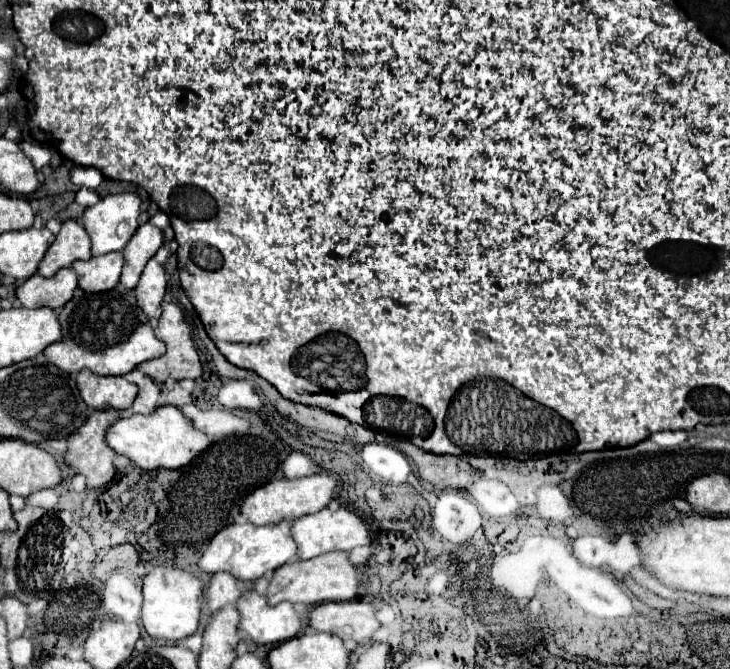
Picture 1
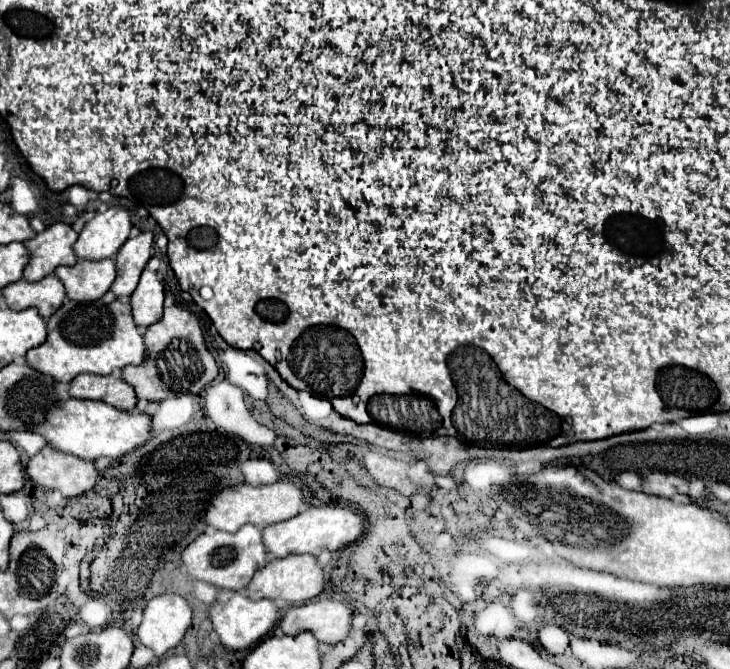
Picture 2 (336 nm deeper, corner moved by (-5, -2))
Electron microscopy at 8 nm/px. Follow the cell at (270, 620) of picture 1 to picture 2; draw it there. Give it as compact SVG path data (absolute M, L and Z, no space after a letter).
M220 590L216 602L212 604L210 614L212 614L214 632L218 634L220 642L232 650L242 650L242 648L248 648L248 646L260 642L280 622L278 608L272 600L256 600L254 602L246 594L236 592L236 590Z

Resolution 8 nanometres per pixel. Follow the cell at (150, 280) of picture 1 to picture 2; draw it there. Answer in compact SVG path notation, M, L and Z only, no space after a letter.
M144 270L138 288L132 292L132 314L138 326L152 326L162 318L164 284L152 270Z

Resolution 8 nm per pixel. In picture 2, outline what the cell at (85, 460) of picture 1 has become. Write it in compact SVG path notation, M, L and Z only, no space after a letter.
M44 446L30 458L26 472L38 486L60 490L66 498L80 496L92 490L100 478L94 462L74 458L52 446Z

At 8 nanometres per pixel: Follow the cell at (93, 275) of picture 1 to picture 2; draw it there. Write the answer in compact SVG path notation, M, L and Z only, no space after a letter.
M112 258L82 260L74 266L58 266L56 274L62 280L70 300L92 302L110 290L116 278L116 262Z

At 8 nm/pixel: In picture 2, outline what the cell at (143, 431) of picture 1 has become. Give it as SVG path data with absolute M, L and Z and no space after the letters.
M60 400L56 408L46 414L44 424L36 426L34 432L42 434L50 446L60 452L74 454L82 460L94 462L96 458L120 458L136 446L144 444L152 434L152 416L144 412L116 410L110 404L94 400Z

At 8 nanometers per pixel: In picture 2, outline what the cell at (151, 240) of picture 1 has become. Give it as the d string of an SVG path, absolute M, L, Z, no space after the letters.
M140 232L136 238L128 238L128 242L120 248L116 256L118 276L112 284L112 292L116 296L130 296L136 290L140 274L152 256L152 242L152 232Z

